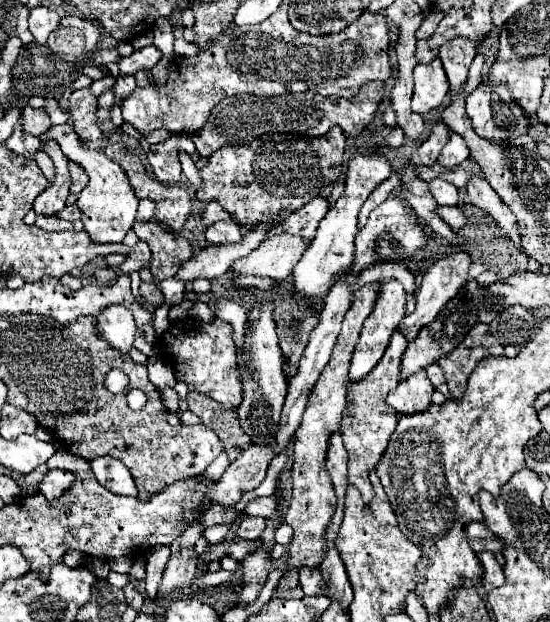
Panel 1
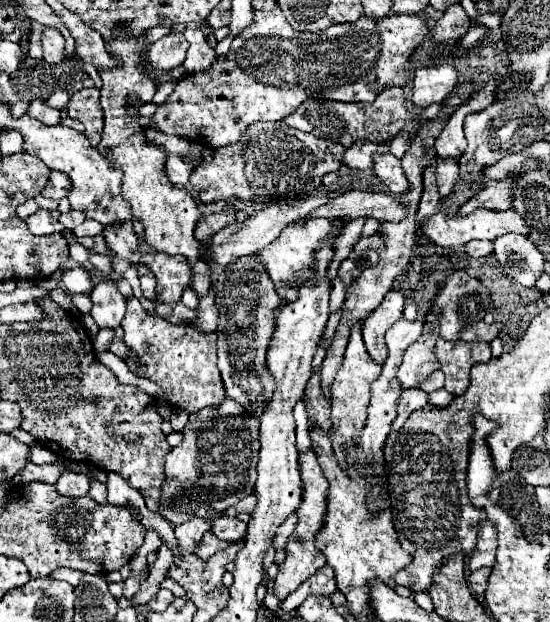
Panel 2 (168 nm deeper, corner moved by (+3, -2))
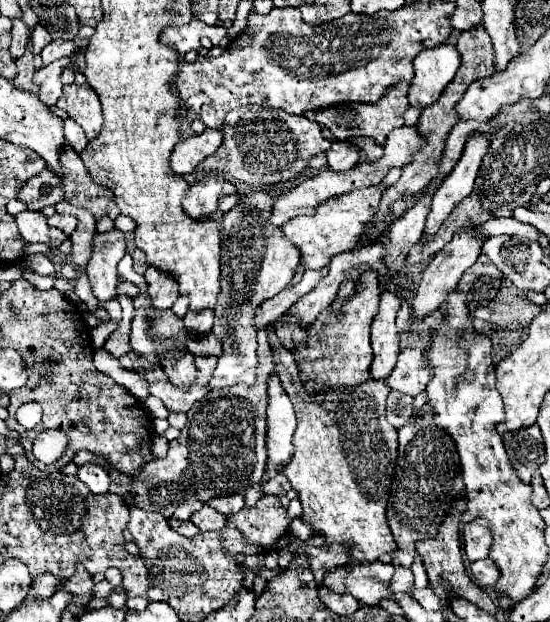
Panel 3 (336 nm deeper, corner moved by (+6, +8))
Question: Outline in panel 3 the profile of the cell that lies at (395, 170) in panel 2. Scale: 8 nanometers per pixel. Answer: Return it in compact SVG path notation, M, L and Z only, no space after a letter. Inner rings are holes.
M353 138L351 142L361 148L359 162L377 162L383 156L383 146L377 144L373 138Z

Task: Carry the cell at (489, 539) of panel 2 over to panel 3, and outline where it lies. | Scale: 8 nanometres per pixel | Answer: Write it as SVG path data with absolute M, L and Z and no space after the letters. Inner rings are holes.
M475 518L473 522L467 522L463 526L463 548L471 562L485 558L491 546L493 546L493 536L489 532L489 520Z

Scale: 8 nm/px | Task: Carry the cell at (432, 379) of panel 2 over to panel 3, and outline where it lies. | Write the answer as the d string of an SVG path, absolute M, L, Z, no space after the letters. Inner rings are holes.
M403 348L395 370L387 378L391 390L417 396L433 378L433 366L421 348Z

